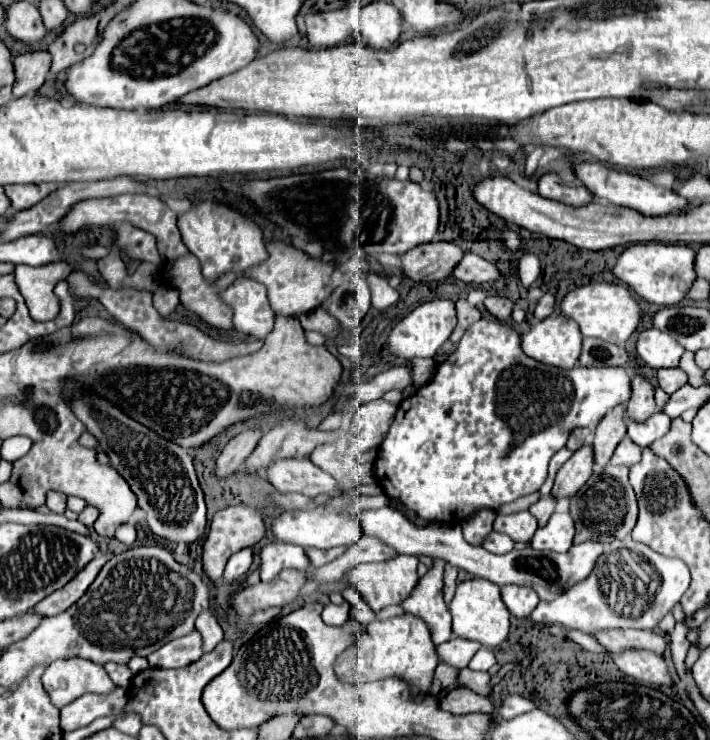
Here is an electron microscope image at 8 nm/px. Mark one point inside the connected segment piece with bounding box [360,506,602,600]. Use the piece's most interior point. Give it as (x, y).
(549, 573)

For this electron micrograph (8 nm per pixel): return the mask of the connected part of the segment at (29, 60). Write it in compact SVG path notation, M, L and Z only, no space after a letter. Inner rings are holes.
M46 50L38 52L26 52L16 56L14 70L16 70L16 82L14 82L14 96L32 96L36 90L44 84L46 74L50 70L52 56Z

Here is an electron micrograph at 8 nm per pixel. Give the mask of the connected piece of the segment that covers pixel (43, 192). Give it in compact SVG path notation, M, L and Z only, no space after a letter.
M16 184L16 186L6 186L4 194L8 196L12 210L26 210L44 200L56 188L58 184Z

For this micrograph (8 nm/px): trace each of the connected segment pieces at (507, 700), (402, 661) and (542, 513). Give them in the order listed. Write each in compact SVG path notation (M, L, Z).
M506 694L504 698L502 698L502 702L500 702L500 706L498 706L498 718L504 718L504 720L510 720L510 718L514 718L514 716L518 716L518 714L522 714L522 712L530 712L530 710L534 710L536 708L536 704L532 702L532 700L528 700L528 698L522 698L522 696L518 696L518 694Z
M404 614L388 620L370 622L366 630L358 634L354 646L350 646L348 652L342 652L338 656L334 664L334 672L340 682L350 682L350 684L358 684L358 682L364 684L364 682L396 676L408 682L416 696L426 696L430 692L436 664L438 664L438 656L426 624L418 616Z
M542 496L542 498L530 508L530 512L538 518L538 526L544 526L544 524L550 520L550 516L552 516L552 512L554 512L554 506L556 506L556 500L554 500L552 496Z

